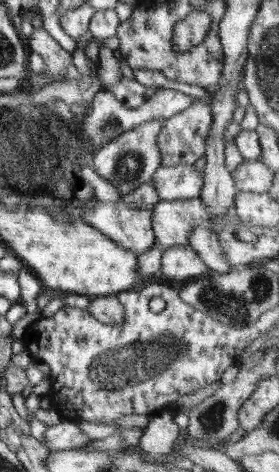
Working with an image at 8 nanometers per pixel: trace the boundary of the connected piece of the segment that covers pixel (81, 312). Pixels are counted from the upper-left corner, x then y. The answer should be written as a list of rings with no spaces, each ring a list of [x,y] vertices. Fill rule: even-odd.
[[[156,280],[139,289],[119,292],[117,296],[125,308],[123,323],[107,325],[95,319],[89,310],[65,304],[51,317],[41,317],[30,323],[23,335],[27,351],[35,360],[47,363],[51,369],[48,390],[50,405],[65,420],[73,418],[89,423],[114,424],[127,415],[151,416],[167,410],[179,396],[219,381],[225,369],[235,364],[233,361],[238,361],[251,341],[263,335],[252,324],[237,330],[215,321],[184,302],[175,289]],[[153,297],[161,297],[165,301],[163,311],[151,311],[149,303]]]

